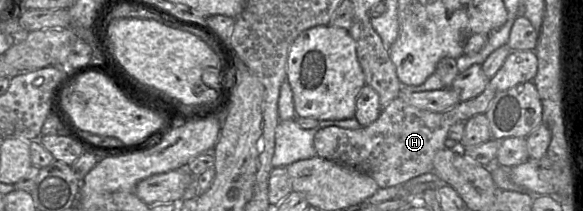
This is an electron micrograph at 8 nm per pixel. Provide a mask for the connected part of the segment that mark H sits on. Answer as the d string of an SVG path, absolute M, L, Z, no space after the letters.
M511 51L478 96L444 112L418 109L397 97L382 109L379 117L369 126L356 130L329 126L319 130L314 137L317 156L369 175L380 188L402 185L412 178L433 172L434 157L445 148L445 140L452 125L466 122L477 114L484 114L496 94L520 83L533 81L537 69L538 59L534 51Z

